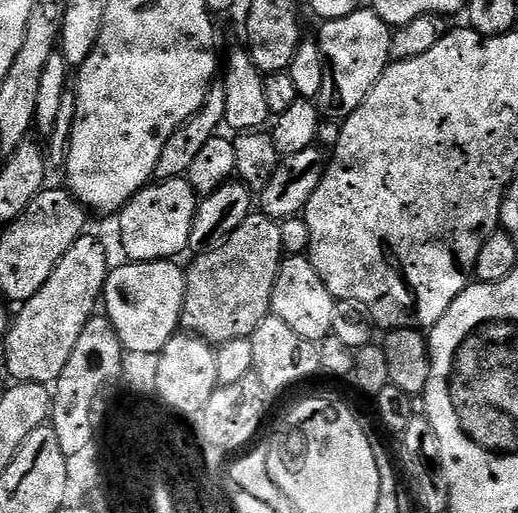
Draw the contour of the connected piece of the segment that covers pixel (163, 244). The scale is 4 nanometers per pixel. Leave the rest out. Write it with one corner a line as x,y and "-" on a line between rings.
185,177
160,179
136,192
125,207
117,212
118,235
122,238
122,251
131,263
147,263
161,259
173,260
174,255
190,246
192,221
200,199
190,188

